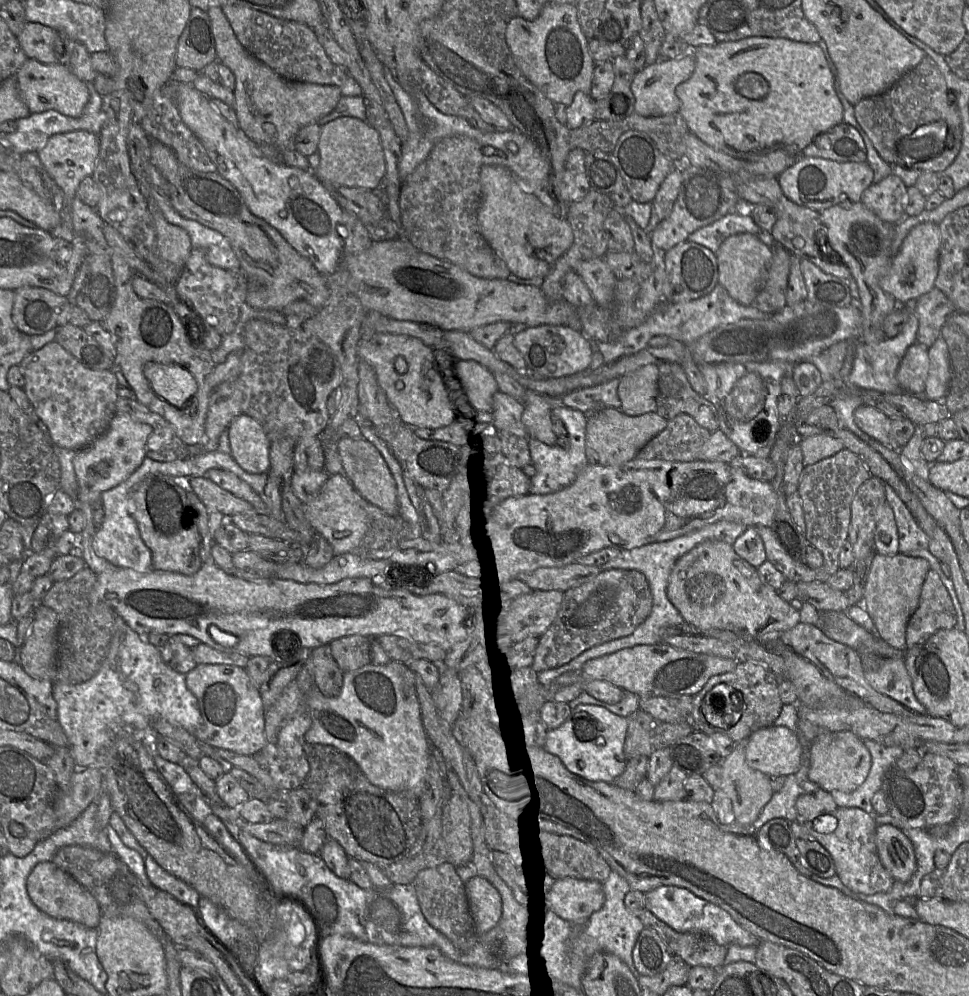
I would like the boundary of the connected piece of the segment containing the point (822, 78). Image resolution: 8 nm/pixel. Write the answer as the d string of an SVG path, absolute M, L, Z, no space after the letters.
M751 36L737 41L717 42L693 48L695 69L691 77L677 85L676 95L680 99L679 112L685 119L689 131L704 143L736 159L754 159L775 150L784 150L792 155L802 154L802 150L819 134L843 122L844 108L834 88L834 77L823 49L817 43L798 42L787 38Z

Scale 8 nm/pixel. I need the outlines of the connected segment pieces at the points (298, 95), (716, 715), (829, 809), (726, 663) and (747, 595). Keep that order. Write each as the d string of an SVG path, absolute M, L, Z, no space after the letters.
M213 4L207 14L215 39L217 61L228 67L235 76L234 111L239 127L255 144L275 146L283 154L284 164L310 170L307 158L295 149L295 137L302 127L316 123L335 109L342 96L341 87L283 79L243 47L221 6Z
M720 683L715 685L706 694L705 699L703 701L702 711L706 715L706 719L709 722L709 724L711 724L712 726L715 726L715 727L718 726L721 728L729 728L733 726L733 725L730 725L729 723L724 723L724 716L725 716L725 713L730 713L733 710L735 710L733 706L731 706L732 700L735 700L735 699L729 696L729 695L736 696L736 694L732 694L732 693L735 693L735 691L736 690L732 688L731 686L728 686L727 684L724 684L724 683Z
M819 788L815 792L801 795L796 800L796 810L798 813L798 820L812 821L816 818L822 819L822 825L825 825L827 821L824 819L831 815L838 808L836 802L831 796L830 792L827 792Z
M660 642L653 645L635 645L591 659L584 664L582 672L588 680L607 681L622 688L624 691L630 691L636 694L640 699L659 696L670 698L681 695L694 696L705 686L712 676L733 671L737 666L737 663L738 661L735 659L695 653Z
M704 541L679 558L669 577L668 596L685 622L699 631L730 630L756 639L760 635L780 635L801 622L799 610L783 600L777 590L760 578L757 568L723 541Z

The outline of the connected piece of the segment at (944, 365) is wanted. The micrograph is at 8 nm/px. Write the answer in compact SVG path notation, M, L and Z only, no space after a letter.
M938 337L928 347L930 361L929 373L925 383L925 398L933 401L944 401L948 392L951 368L946 341Z

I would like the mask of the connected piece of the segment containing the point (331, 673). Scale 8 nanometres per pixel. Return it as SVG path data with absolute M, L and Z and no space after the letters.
M328 645L311 650L315 687L326 697L337 696L343 685L344 672L332 656Z

